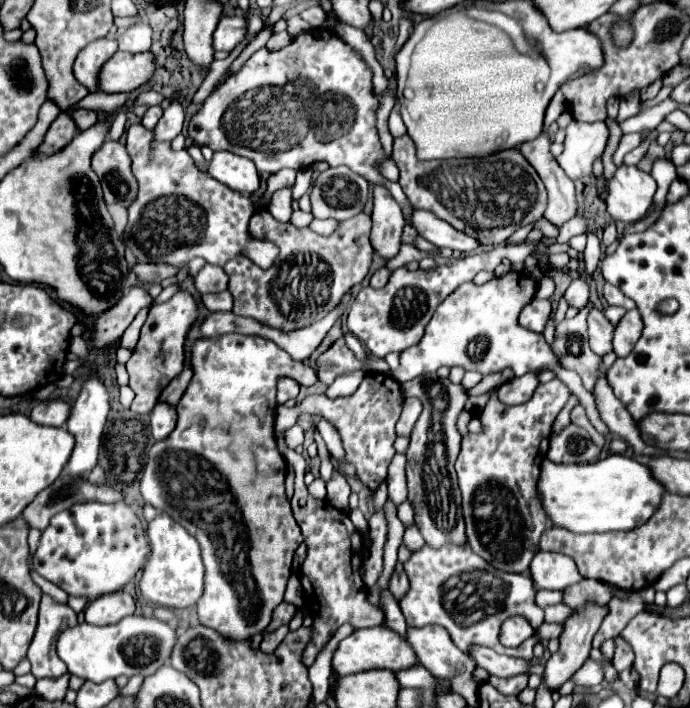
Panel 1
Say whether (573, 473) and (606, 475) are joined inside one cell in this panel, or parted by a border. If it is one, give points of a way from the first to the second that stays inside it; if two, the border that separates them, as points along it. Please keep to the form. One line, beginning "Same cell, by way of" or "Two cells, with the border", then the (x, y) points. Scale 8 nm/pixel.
Same cell, by way of (589, 473)

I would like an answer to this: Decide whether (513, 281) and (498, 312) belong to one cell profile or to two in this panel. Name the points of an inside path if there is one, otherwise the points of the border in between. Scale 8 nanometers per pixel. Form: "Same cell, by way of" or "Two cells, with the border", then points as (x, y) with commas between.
Same cell, by way of (507, 297)

